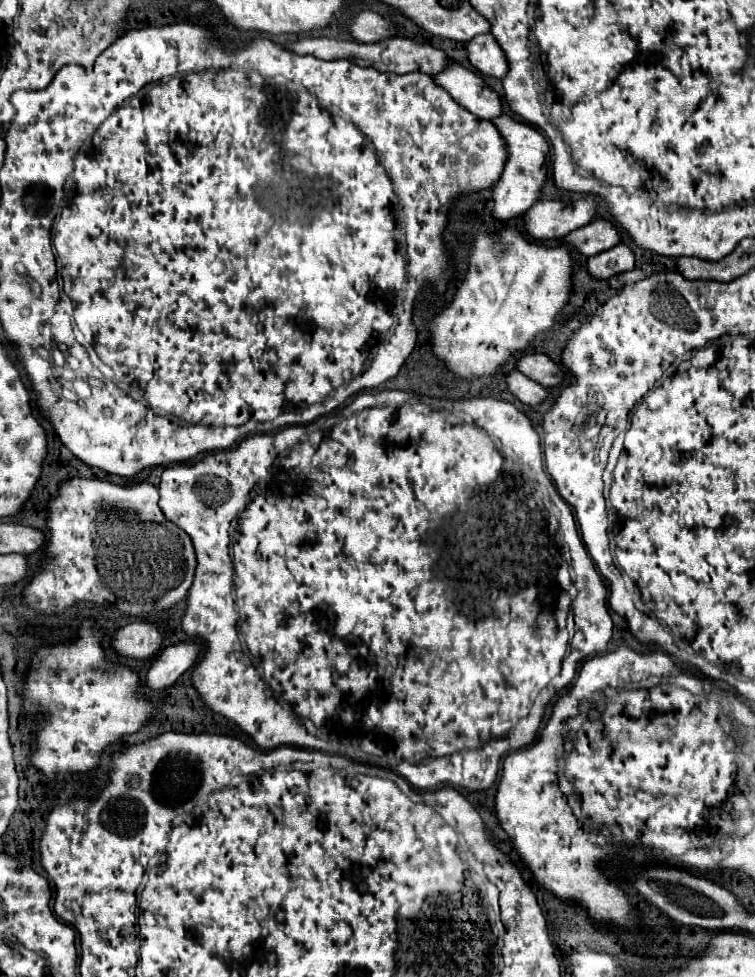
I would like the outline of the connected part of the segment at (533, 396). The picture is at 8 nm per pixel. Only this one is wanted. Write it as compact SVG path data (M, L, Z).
M513 370L507 374L507 388L517 400L529 406L537 406L547 396L547 390L543 386L533 384L533 380L523 376L519 370Z

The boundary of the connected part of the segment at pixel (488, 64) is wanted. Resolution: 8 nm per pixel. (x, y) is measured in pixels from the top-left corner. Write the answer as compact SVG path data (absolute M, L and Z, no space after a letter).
M491 34L475 36L467 44L467 58L471 66L475 66L483 76L503 78L507 74L507 60Z

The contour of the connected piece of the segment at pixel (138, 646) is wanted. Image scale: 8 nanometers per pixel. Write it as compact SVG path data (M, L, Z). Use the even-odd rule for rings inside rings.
M131 622L125 628L117 630L111 638L111 646L117 654L125 658L145 660L161 648L163 630L147 622Z

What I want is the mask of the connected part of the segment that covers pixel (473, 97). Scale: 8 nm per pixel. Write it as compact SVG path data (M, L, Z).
M449 64L445 70L431 78L437 86L449 92L449 96L459 106L467 108L477 118L493 120L501 114L501 98L483 82L477 72L463 68L461 64Z

